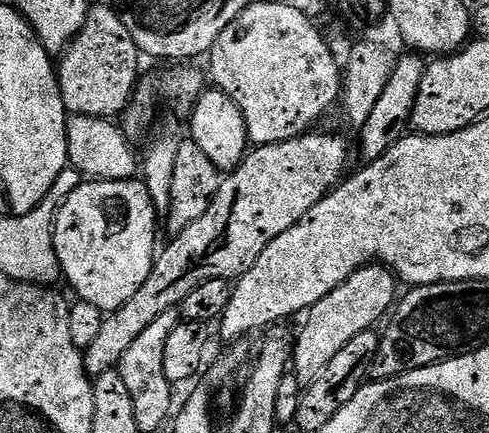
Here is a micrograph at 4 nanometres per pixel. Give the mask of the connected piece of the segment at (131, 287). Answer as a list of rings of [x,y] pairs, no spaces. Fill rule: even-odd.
[[[137,178],[82,182],[66,198],[54,222],[56,257],[62,266],[65,282],[70,282],[71,289],[75,291],[73,294],[84,301],[92,301],[92,305],[104,313],[118,311],[120,305],[125,305],[140,290],[140,285],[148,281],[148,273],[152,273],[156,258],[154,230],[157,227],[160,227],[159,212],[152,205],[146,184]]]

